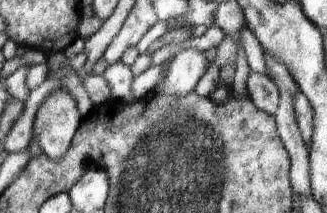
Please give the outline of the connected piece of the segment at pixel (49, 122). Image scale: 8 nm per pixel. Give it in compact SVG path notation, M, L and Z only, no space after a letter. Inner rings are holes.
M62 87L40 106L35 120L35 136L43 145L45 154L61 162L73 150L75 139L85 118L80 114L76 100Z

